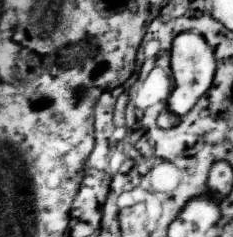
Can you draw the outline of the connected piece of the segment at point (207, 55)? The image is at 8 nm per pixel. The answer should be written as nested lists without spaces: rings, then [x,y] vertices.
[[[185,31],[185,33],[175,37],[173,49],[171,49],[171,73],[173,73],[175,89],[168,99],[168,109],[179,116],[183,116],[195,105],[195,101],[201,95],[207,93],[207,89],[213,83],[213,75],[215,75],[213,51],[201,35]]]

